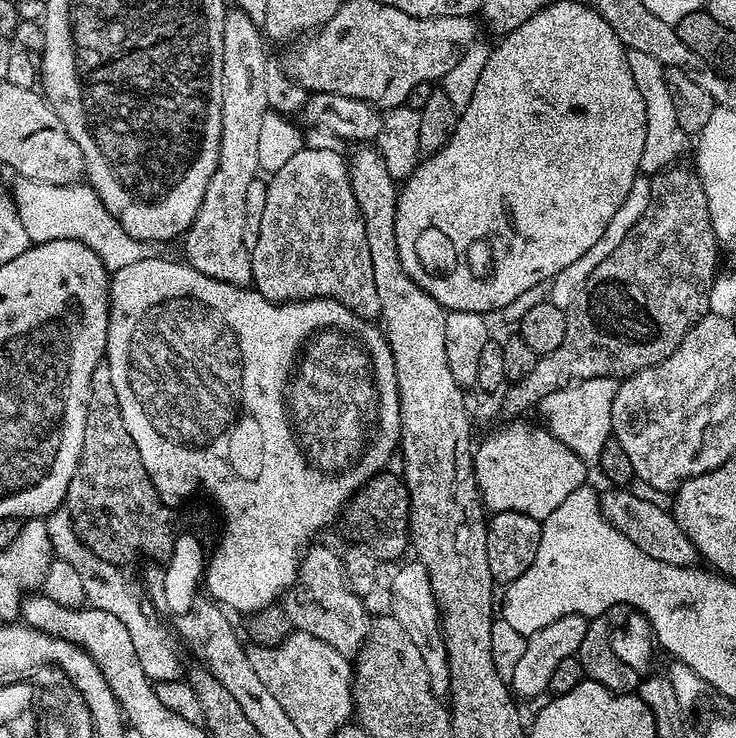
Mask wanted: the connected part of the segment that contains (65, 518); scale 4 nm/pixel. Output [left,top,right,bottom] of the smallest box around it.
[46,510,180,682]

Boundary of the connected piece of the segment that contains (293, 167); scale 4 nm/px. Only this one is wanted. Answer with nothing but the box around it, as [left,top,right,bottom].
[250,146,380,318]

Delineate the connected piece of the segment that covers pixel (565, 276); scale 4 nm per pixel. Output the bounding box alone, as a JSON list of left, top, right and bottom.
[550,49,689,309]

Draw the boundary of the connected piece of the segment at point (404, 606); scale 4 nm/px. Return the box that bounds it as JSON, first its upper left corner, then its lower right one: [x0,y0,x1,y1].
[391,559,450,698]

